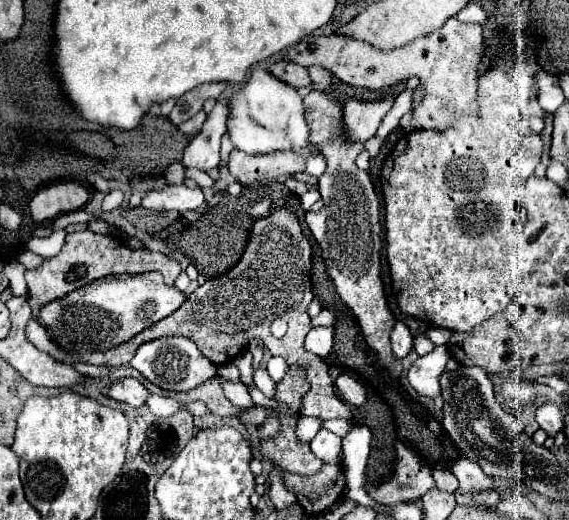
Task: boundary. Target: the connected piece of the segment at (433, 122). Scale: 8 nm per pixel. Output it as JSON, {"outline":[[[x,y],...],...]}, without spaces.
{"outline":[[[449,19],[439,31],[427,37],[413,39],[403,47],[391,51],[375,51],[361,39],[347,39],[343,35],[329,37],[305,37],[291,47],[283,57],[303,67],[321,65],[343,83],[365,89],[383,89],[395,85],[401,79],[417,75],[425,97],[413,111],[413,125],[417,129],[447,129],[465,111],[465,103],[473,103],[477,97],[477,67],[483,55],[483,33],[479,25],[467,25],[457,19]]]}

